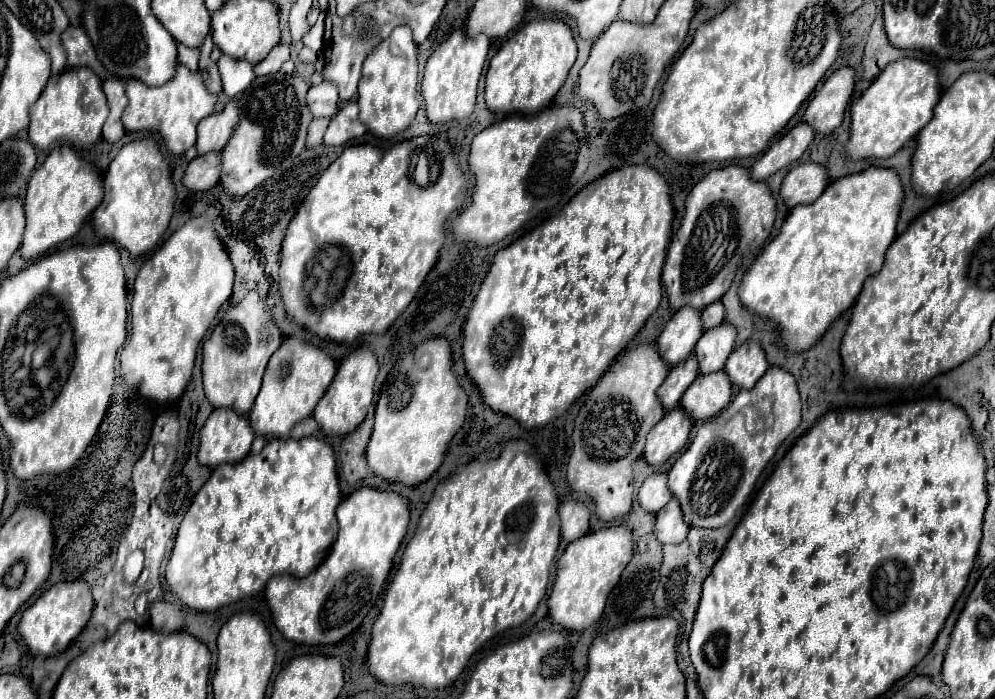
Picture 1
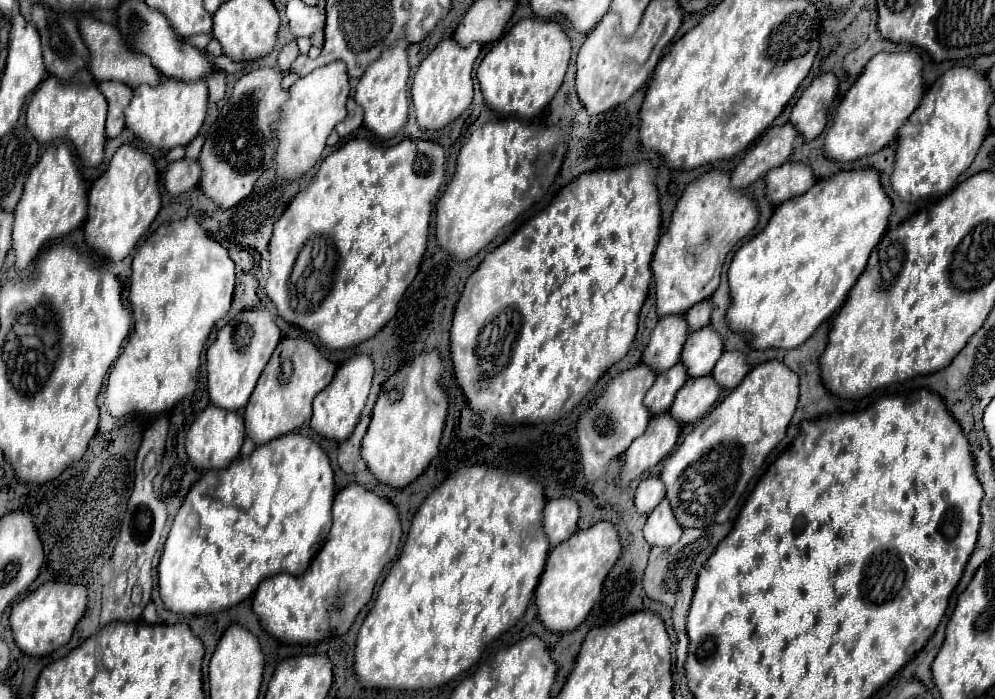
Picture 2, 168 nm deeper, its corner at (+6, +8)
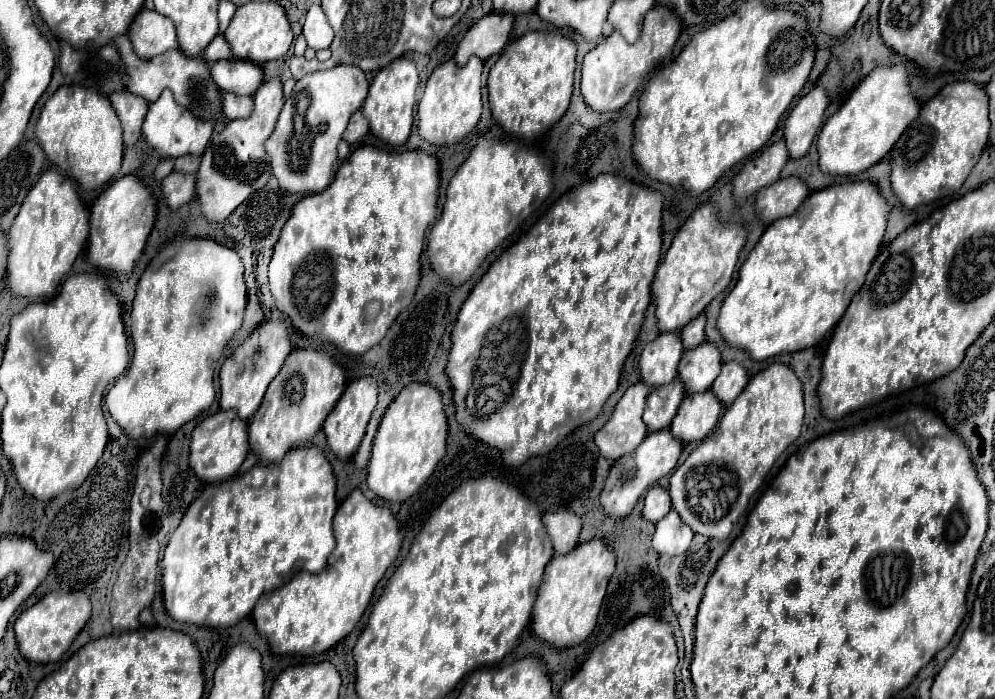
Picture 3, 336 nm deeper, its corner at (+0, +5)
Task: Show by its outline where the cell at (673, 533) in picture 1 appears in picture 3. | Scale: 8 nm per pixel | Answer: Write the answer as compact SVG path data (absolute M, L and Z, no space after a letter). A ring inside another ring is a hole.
M670 511L662 521L656 523L656 533L652 539L652 547L660 555L680 555L688 549L694 533L684 525L676 511Z

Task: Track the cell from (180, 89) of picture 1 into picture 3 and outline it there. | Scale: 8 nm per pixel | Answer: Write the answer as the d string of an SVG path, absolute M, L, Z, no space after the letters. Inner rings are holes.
M166 89L158 101L150 103L148 107L148 115L146 115L146 121L142 125L142 135L144 139L148 141L148 145L156 151L158 157L164 157L164 159L178 159L178 157L184 157L184 155L196 155L200 157L210 141L210 135L212 135L212 125L208 121L202 121L198 117L194 117L188 109L180 107L172 93Z

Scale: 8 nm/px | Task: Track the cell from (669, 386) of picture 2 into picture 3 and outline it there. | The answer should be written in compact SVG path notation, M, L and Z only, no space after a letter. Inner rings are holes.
M674 379L668 385L652 389L644 409L644 423L648 425L650 433L670 427L672 417L676 415L676 409L680 407L680 401L684 399L684 395L686 393L680 379Z

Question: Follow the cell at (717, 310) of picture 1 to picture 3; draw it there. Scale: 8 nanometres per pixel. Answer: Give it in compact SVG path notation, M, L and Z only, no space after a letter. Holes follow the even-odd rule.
M704 313L700 317L696 317L696 321L690 321L682 331L680 331L680 339L684 349L694 349L696 345L704 343L704 325L706 325L706 317Z

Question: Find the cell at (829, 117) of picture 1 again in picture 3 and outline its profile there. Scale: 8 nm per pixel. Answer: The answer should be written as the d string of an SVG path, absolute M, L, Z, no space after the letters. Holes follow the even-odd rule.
M814 87L790 111L784 123L784 141L792 159L800 159L808 153L814 137L822 127L822 115L828 103L828 93L822 87Z

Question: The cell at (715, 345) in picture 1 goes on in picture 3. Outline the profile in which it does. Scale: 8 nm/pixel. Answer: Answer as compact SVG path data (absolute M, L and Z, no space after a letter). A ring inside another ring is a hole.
M702 343L696 349L684 351L678 365L678 379L684 381L686 393L708 391L722 367L720 351L712 343Z

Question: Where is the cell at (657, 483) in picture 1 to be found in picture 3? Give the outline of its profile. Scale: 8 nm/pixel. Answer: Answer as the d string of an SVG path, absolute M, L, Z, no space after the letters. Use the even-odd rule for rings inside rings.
M652 487L648 493L646 493L646 499L644 499L644 519L652 521L652 523L658 523L660 519L664 519L670 511L670 495L666 489L662 487Z

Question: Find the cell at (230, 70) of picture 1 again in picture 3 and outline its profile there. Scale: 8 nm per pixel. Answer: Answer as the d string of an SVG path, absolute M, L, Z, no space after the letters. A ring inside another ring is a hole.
M218 35L218 37L214 37L214 39L212 39L212 43L204 49L202 57L204 57L208 63L212 63L212 61L228 59L228 57L232 57L232 53L230 53L230 47L228 47L226 39L224 39L222 35Z

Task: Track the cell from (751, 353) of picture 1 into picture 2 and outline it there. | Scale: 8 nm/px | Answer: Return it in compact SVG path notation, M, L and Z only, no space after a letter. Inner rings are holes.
M732 350L732 352L724 352L718 360L718 364L714 366L712 370L712 376L714 380L726 388L726 390L732 390L736 388L742 378L748 374L750 366L748 366L748 360L746 360L746 354L740 352L740 350Z

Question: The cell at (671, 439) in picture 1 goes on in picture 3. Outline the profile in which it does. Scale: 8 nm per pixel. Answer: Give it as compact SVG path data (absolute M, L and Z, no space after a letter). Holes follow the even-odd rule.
M670 429L648 433L648 437L640 443L640 447L634 453L616 459L614 465L610 467L606 485L600 493L600 505L602 505L604 513L610 515L612 519L628 517L632 513L632 509L636 507L638 499L642 497L642 493L646 489L650 489L660 477L668 475L676 467L680 453L682 453L682 443L670 433Z

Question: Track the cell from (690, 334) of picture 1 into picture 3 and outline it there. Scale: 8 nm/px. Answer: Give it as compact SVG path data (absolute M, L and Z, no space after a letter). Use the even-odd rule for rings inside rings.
M660 333L656 341L648 343L640 355L640 377L648 387L666 385L676 377L680 357L684 353L680 333Z

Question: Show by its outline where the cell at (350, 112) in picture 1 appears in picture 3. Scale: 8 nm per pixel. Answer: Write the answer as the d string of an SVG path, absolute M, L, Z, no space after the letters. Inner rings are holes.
M356 111L356 113L352 115L352 119L350 119L350 123L348 123L342 139L352 145L352 143L356 143L358 139L362 139L366 133L368 133L368 121L366 121L366 117L362 115L362 111Z

